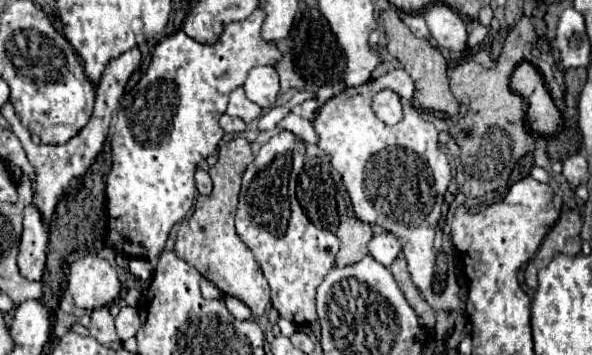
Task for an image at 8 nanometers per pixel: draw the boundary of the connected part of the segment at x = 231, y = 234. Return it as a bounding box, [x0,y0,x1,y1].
[172,136,270,318]

